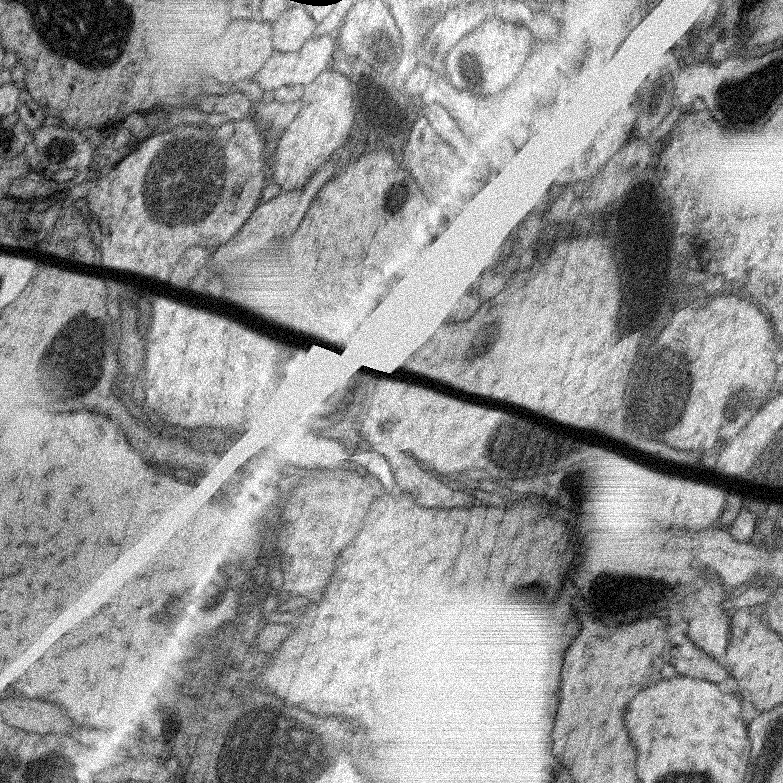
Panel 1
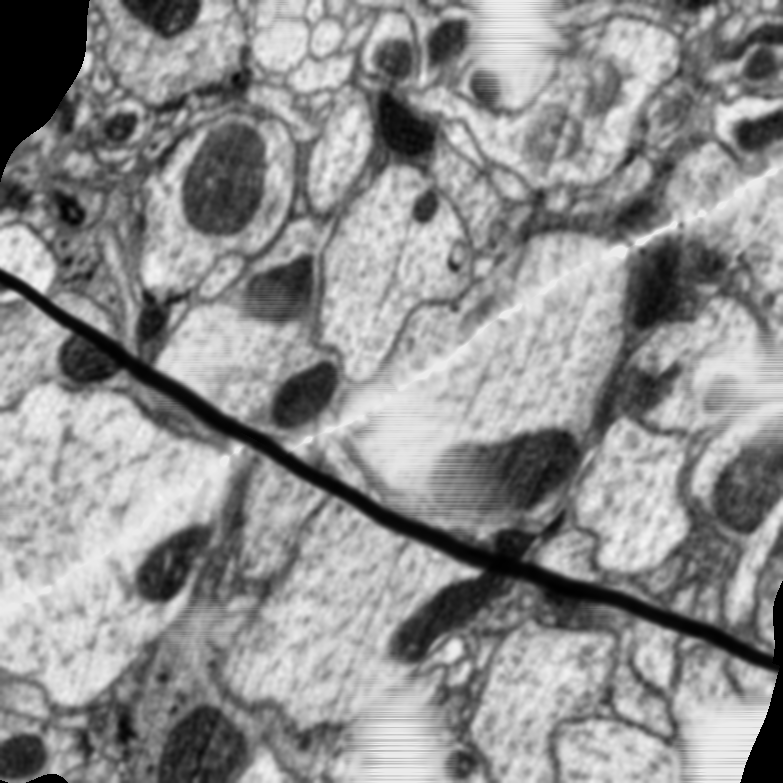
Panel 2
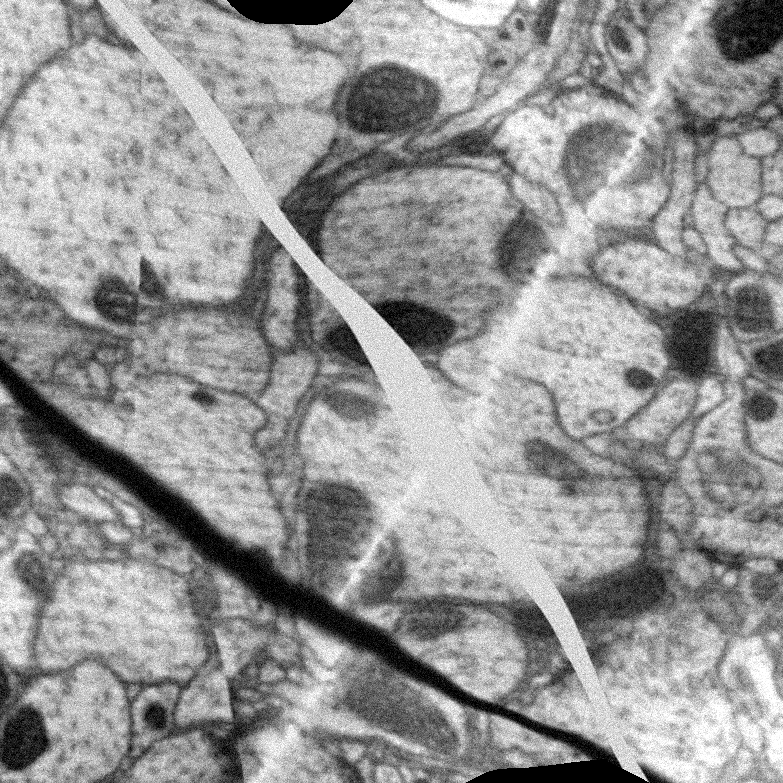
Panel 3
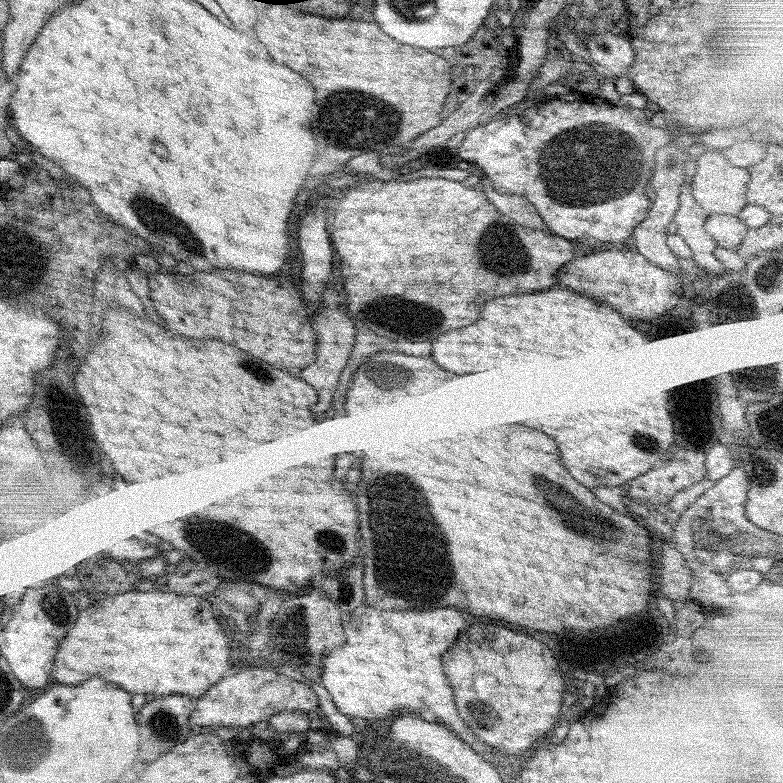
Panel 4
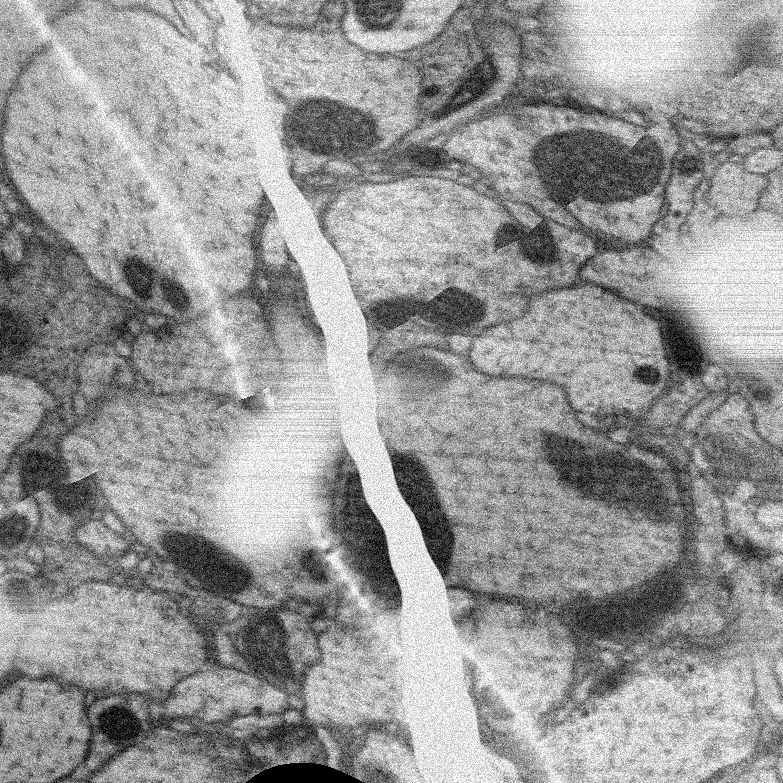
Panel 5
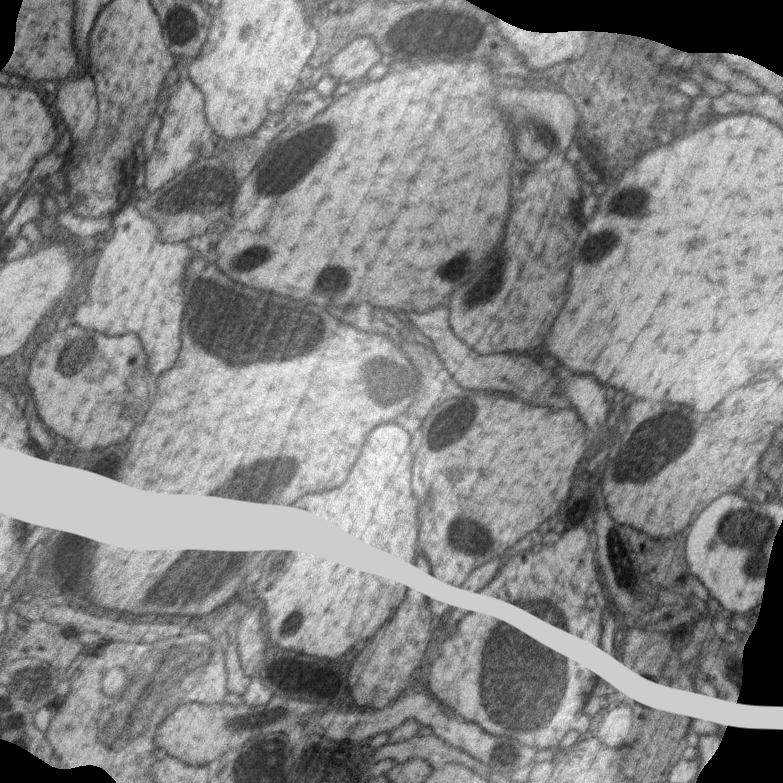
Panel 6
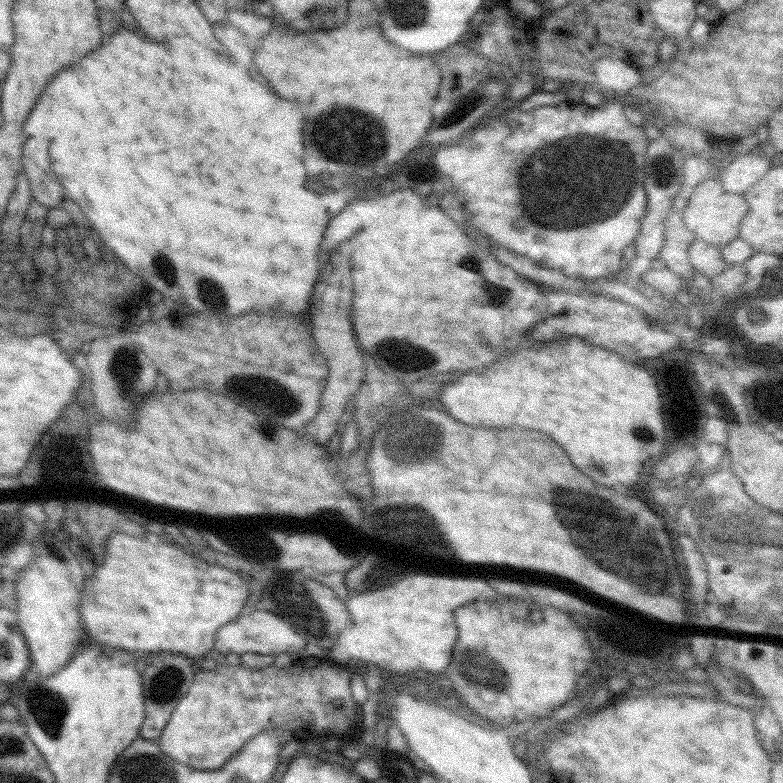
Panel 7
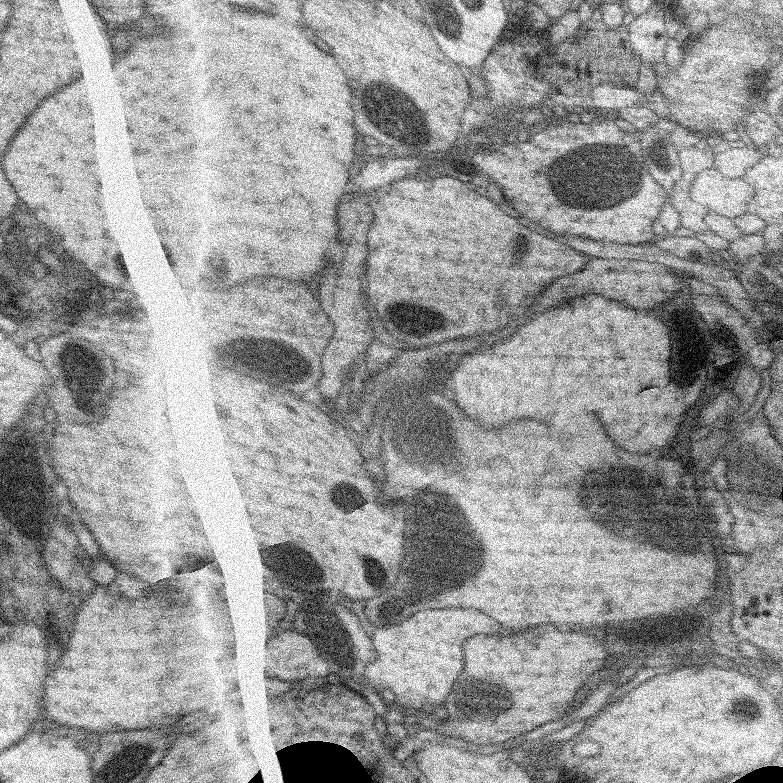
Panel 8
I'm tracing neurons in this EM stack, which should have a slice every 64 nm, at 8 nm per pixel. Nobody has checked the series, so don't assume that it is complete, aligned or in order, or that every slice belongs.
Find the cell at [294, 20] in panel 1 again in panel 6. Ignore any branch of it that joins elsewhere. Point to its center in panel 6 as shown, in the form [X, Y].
[410, 774]

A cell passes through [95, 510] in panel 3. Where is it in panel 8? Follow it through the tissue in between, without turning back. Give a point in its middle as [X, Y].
[62, 557]

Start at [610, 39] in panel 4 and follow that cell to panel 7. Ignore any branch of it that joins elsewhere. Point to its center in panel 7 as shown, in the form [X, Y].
[613, 74]

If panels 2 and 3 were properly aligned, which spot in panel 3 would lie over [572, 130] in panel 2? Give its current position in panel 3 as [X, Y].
[736, 495]

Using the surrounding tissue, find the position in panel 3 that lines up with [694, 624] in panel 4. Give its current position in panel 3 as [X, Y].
[705, 578]

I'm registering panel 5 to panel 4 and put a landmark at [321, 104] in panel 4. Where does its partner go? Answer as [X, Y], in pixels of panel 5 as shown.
[292, 113]

